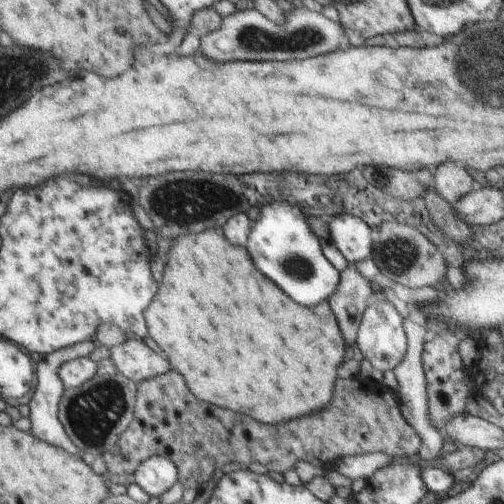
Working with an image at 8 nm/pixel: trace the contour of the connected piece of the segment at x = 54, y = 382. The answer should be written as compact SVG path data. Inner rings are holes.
M90 338L88 340L83 340L81 343L75 344L74 347L68 347L65 349L57 350L48 356L45 356L44 360L41 360L38 363L37 367L37 376L38 382L36 382L36 388L34 388L34 394L32 394L32 399L28 403L28 408L30 408L30 428L29 432L38 440L44 441L49 445L59 447L68 453L71 454L80 454L78 452L78 448L72 440L70 440L69 436L66 434L62 423L59 420L59 404L60 399L65 391L65 384L62 382L62 379L59 375L59 368L65 362L68 362L70 359L75 359L78 357L85 356L87 354L92 354L92 350L100 346L98 340L96 338Z

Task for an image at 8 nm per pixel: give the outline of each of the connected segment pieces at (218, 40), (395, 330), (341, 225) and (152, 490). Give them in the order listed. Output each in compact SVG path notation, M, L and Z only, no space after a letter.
M295 7L284 12L283 23L275 23L258 9L237 11L223 17L221 27L201 38L199 52L216 62L242 60L294 60L294 58L314 58L333 53L349 45L343 26L323 13L309 10L307 7Z
M387 299L384 304L368 307L363 314L355 344L360 349L363 358L366 358L380 372L394 370L404 360L407 353L407 336L403 319Z
M344 213L327 221L329 239L336 244L349 263L355 263L372 254L372 229L360 218Z
M152 455L144 459L134 473L135 482L149 496L162 496L179 480L177 466L166 455Z

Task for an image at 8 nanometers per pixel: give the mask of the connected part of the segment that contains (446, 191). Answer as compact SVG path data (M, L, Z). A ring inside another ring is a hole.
M446 162L446 164L438 165L433 171L433 186L436 192L451 206L456 205L463 196L477 186L464 165Z

